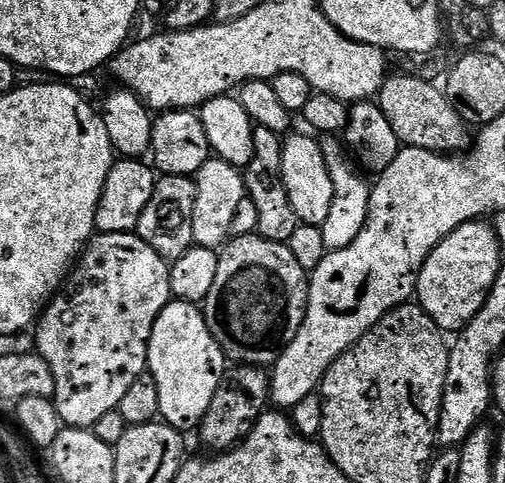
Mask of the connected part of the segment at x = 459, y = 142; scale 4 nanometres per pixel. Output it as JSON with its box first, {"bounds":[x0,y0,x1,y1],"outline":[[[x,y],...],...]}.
{"bounds":[379,75,467,154],"outline":[[[390,75],[379,93],[379,103],[398,141],[410,148],[422,148],[438,154],[457,154],[465,144],[467,125],[451,106],[448,95],[425,80],[408,80]]]}

